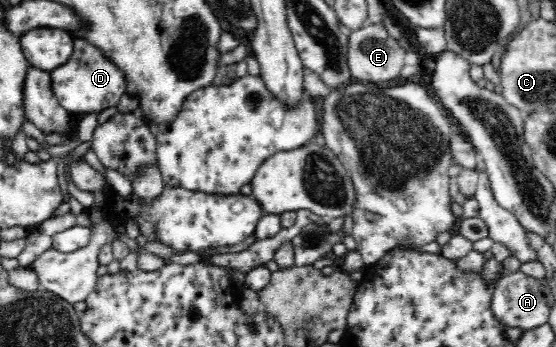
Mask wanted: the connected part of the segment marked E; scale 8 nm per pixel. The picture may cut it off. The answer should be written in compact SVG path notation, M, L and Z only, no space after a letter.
M367 26L361 30L348 32L347 40L347 69L353 80L376 84L401 78L399 68L403 64L404 50L397 41L388 36L381 26Z

